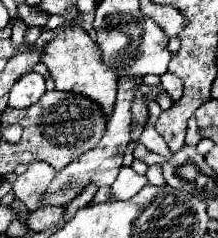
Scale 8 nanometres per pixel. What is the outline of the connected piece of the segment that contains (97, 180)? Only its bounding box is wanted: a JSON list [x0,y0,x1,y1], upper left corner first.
[40,78,140,208]

